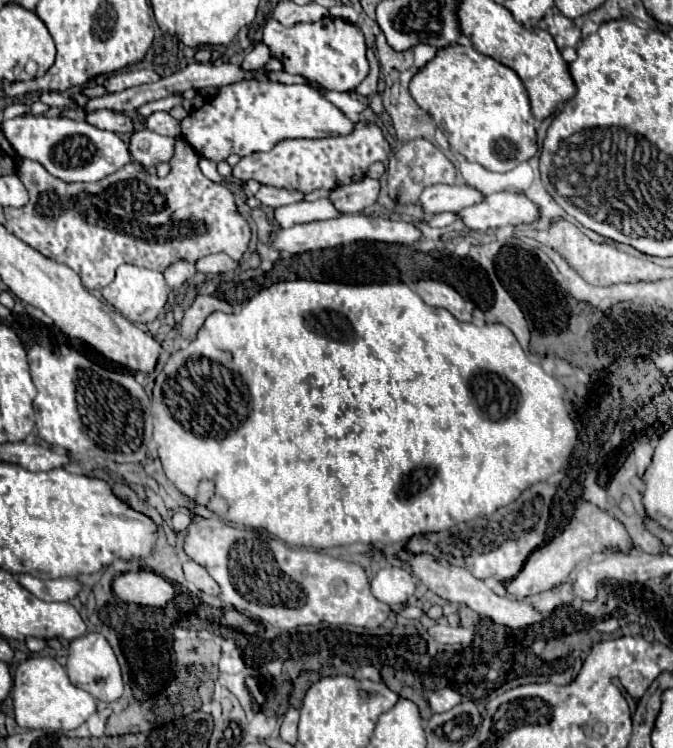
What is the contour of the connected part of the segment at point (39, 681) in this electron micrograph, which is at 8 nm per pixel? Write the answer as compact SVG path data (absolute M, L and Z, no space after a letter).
M36 655L18 665L14 673L14 715L20 727L28 729L52 729L52 731L70 731L80 727L90 715L96 713L96 699L74 687L68 679L66 669L46 655Z

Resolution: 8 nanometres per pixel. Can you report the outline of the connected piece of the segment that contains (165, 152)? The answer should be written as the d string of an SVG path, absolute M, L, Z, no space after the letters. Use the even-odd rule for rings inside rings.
M140 129L130 137L130 155L140 165L154 167L154 163L168 163L174 157L174 145L174 137L164 137L150 129Z

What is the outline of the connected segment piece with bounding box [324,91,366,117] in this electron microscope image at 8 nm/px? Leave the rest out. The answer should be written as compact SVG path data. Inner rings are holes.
M328 91L328 93L324 93L324 97L326 97L330 103L334 103L334 105L336 105L344 115L348 115L348 117L356 117L356 115L360 115L360 113L366 109L366 105L360 103L358 99L354 99L350 93Z

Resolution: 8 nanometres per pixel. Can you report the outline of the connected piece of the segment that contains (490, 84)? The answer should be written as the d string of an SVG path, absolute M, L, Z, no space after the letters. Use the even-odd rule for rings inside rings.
M454 45L438 51L410 81L410 95L430 113L454 151L488 171L512 171L538 151L530 99L520 77L510 67L478 53L474 47Z

